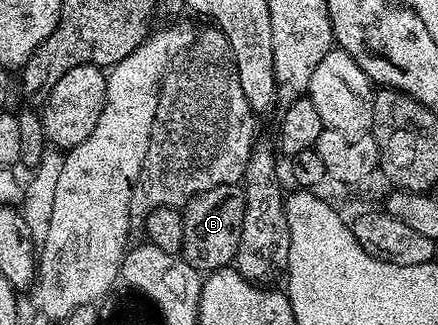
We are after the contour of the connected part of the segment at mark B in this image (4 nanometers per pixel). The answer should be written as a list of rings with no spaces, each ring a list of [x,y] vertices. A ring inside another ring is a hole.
[[[224,184],[223,186],[215,186],[206,192],[200,192],[196,198],[184,205],[181,212],[183,246],[180,255],[202,274],[230,267],[237,258],[244,209],[245,194],[238,185]]]

